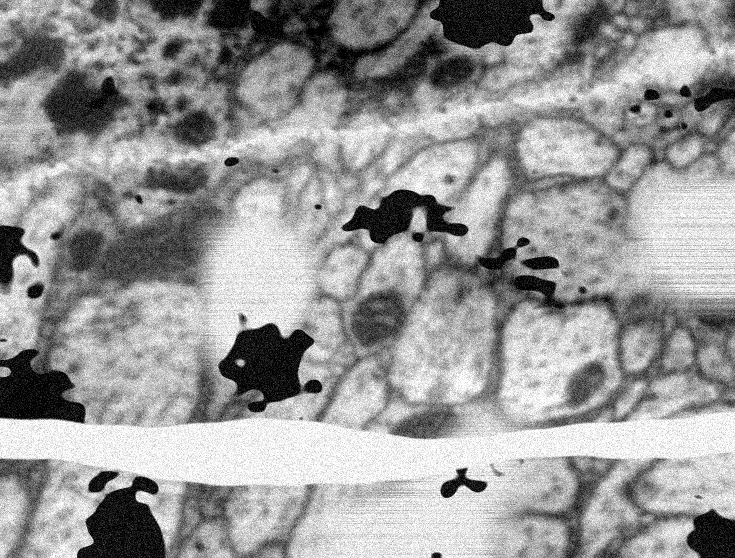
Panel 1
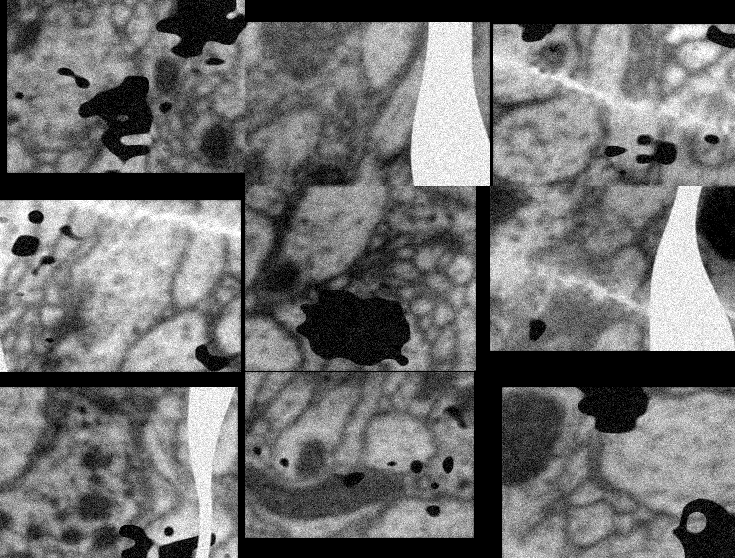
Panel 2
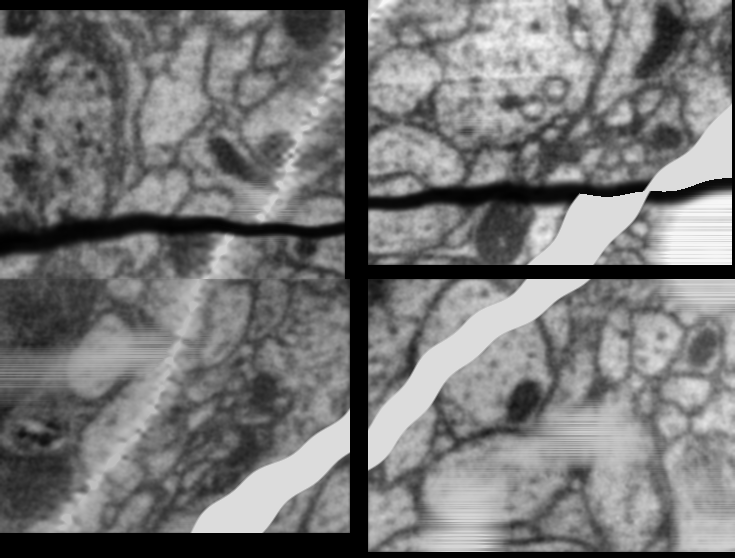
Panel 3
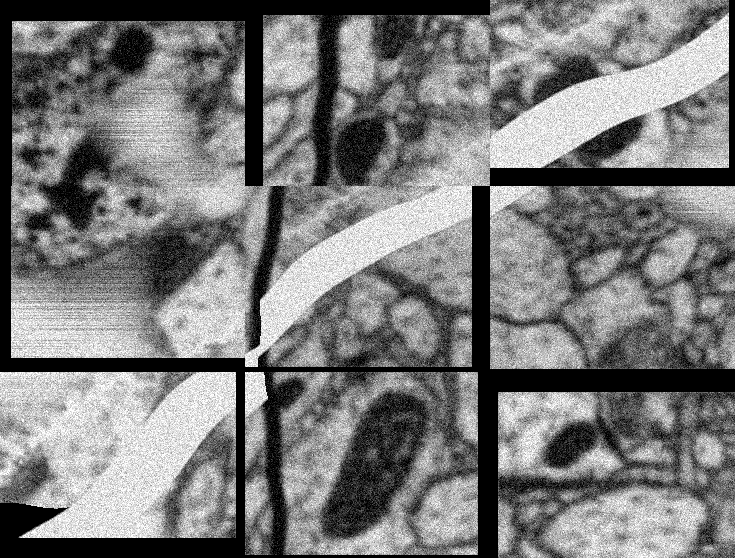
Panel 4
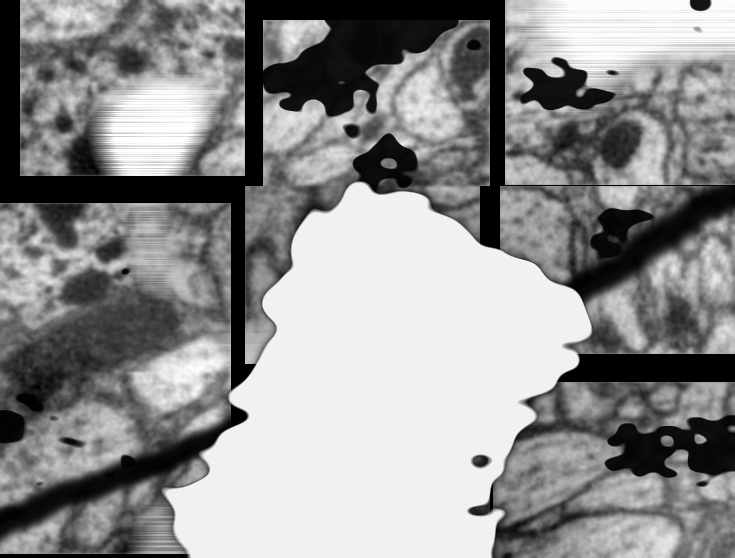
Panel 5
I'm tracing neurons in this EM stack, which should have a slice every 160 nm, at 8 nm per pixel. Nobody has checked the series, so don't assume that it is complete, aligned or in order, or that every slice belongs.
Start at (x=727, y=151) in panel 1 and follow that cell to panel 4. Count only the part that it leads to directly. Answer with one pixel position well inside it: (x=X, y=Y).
(x=728, y=276)

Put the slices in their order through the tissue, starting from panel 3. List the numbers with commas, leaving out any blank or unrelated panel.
3, 2, 5, 4, 1

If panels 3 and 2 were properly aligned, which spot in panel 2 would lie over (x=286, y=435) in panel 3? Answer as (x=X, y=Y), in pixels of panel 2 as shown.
(x=111, y=326)

